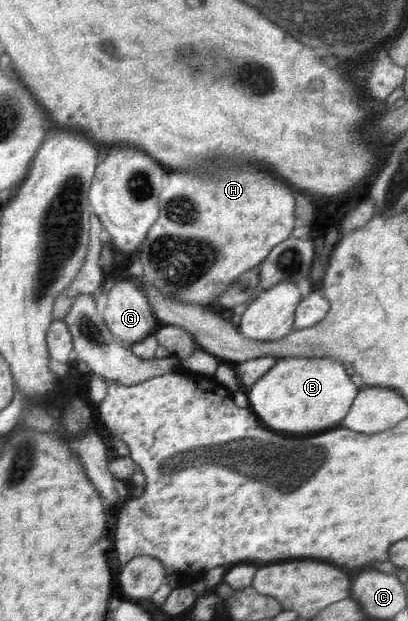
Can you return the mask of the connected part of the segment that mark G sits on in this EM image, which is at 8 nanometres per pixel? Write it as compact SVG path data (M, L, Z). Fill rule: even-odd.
M132 279L108 284L106 301L102 316L119 341L132 345L160 329L147 297Z

